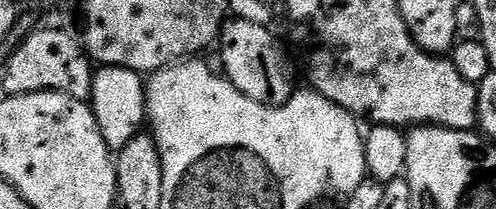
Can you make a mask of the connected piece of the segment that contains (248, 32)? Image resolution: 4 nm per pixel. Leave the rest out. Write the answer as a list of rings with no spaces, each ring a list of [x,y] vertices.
[[[229,17],[220,29],[218,52],[222,56],[224,74],[234,84],[234,88],[238,88],[238,92],[250,96],[250,100],[263,106],[284,106],[298,90],[297,67],[294,62],[292,67],[288,59],[289,51],[285,43],[281,42],[262,23],[251,22],[248,18]]]

